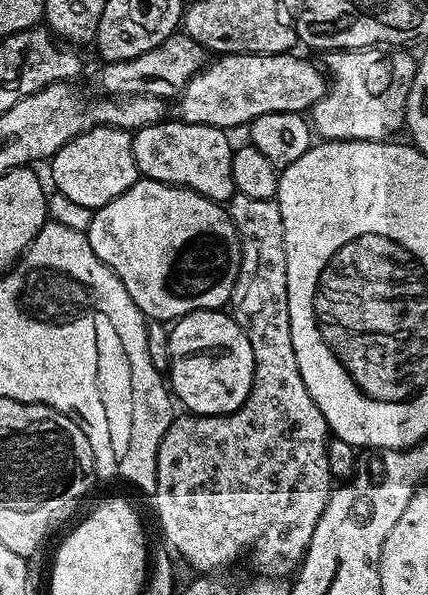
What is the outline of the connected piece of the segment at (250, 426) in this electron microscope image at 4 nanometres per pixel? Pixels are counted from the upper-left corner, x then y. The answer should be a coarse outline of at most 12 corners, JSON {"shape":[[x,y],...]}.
{"shape":[[275,199],[229,202],[237,411],[176,416],[155,517],[199,575],[302,562],[329,430],[301,379]]}

